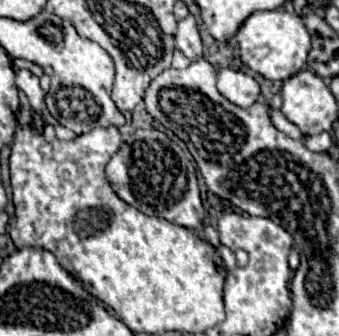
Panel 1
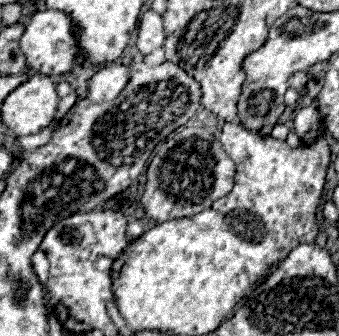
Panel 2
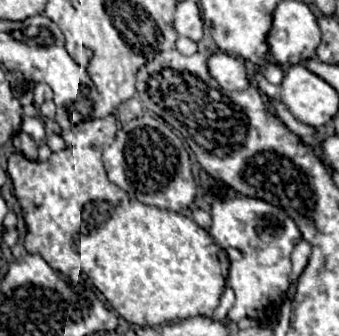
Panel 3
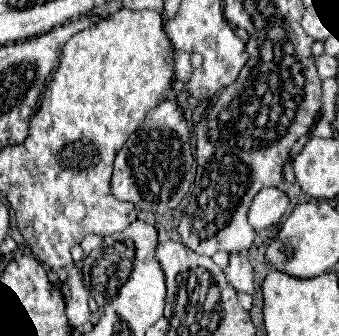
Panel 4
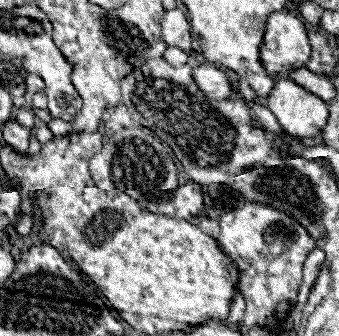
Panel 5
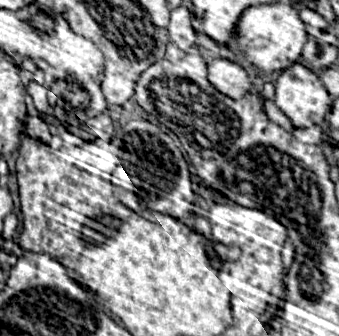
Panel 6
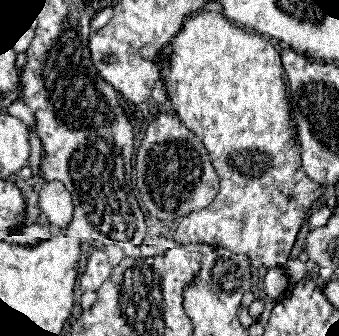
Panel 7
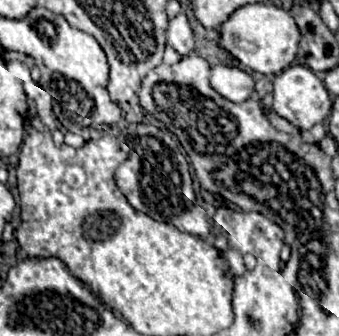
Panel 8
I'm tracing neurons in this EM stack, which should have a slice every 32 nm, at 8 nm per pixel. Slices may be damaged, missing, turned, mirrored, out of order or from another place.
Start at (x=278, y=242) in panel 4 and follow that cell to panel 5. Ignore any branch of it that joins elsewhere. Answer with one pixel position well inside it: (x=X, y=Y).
(x=286, y=49)

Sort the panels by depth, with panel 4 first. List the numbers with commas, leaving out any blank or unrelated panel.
4, 8, 1, 6, 7, 2, 3, 5

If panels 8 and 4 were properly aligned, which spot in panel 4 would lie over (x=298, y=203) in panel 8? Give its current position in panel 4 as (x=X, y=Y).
(x=274, y=72)

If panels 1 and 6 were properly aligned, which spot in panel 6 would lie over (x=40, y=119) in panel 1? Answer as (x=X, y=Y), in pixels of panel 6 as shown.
(x=47, y=127)

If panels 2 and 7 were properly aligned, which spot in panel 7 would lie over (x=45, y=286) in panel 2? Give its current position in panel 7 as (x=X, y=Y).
(x=116, y=1)

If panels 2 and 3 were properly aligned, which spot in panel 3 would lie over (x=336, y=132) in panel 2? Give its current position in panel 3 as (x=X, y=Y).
(x=1, y=142)

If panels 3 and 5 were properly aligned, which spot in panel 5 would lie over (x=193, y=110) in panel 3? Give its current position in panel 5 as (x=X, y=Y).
(x=181, y=121)

